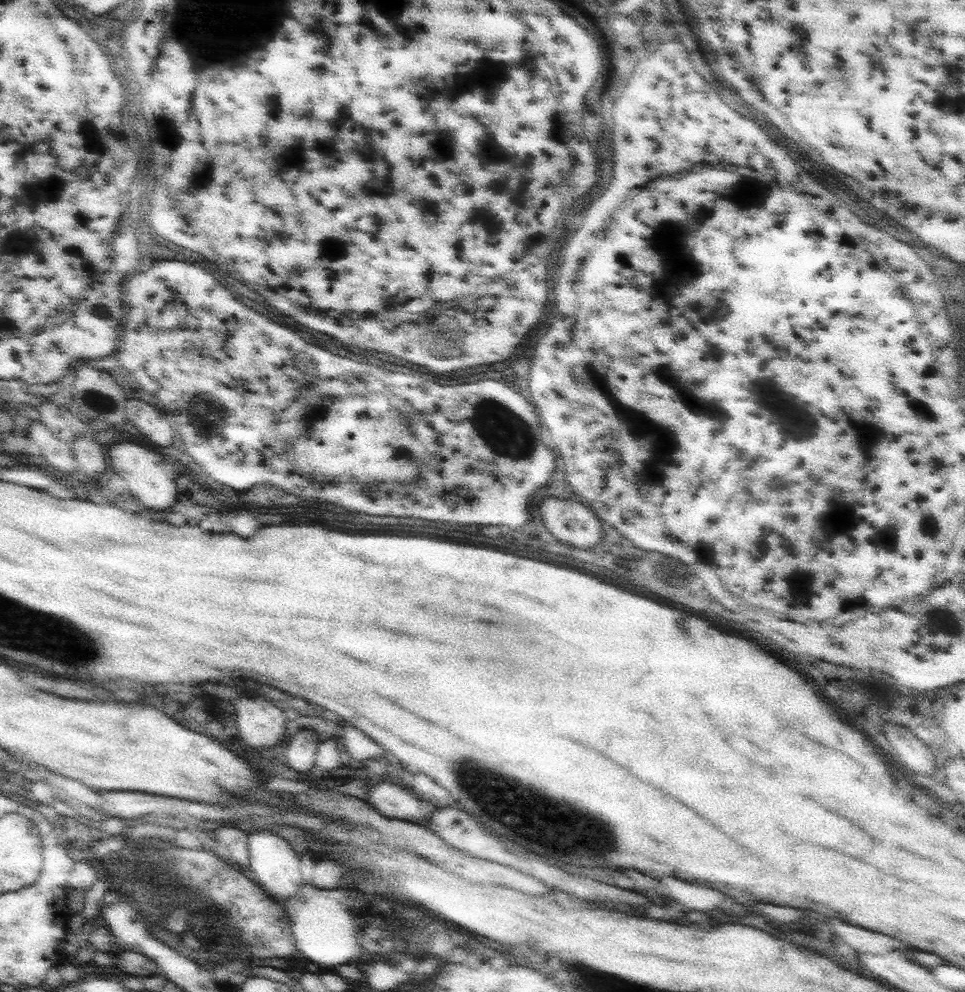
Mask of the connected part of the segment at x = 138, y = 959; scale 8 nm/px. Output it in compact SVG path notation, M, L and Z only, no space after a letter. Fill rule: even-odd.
M119 948L121 952L119 954L111 954L111 952L95 952L93 954L93 962L97 966L113 966L113 968L119 968L123 970L125 974L139 974L139 976L149 976L149 974L157 974L159 972L159 966L155 966L153 960L149 960L147 956L139 954L139 952L125 952L123 948Z

